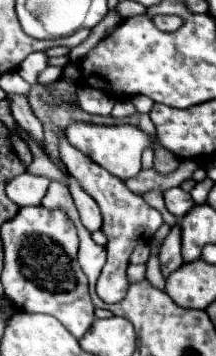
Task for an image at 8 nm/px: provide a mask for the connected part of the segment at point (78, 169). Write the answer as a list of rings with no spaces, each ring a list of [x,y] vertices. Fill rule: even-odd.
[[[65,135],[59,137],[59,155],[61,155],[61,161],[67,165],[69,173],[73,173],[73,177],[77,177],[77,181],[81,181],[81,187],[97,201],[101,215],[103,215],[101,231],[107,237],[107,247],[105,247],[107,249],[107,263],[105,263],[101,277],[97,281],[97,289],[103,297],[123,299],[127,293],[127,285],[129,285],[127,273],[125,273],[127,265],[129,265],[129,255],[133,253],[133,249],[137,247],[137,241],[141,237],[155,235],[155,231],[163,225],[163,217],[157,209],[147,205],[143,201],[143,197],[131,193],[121,179],[113,177],[103,167],[99,167],[95,161],[91,161],[85,153],[81,153],[73,145],[69,145]]]

